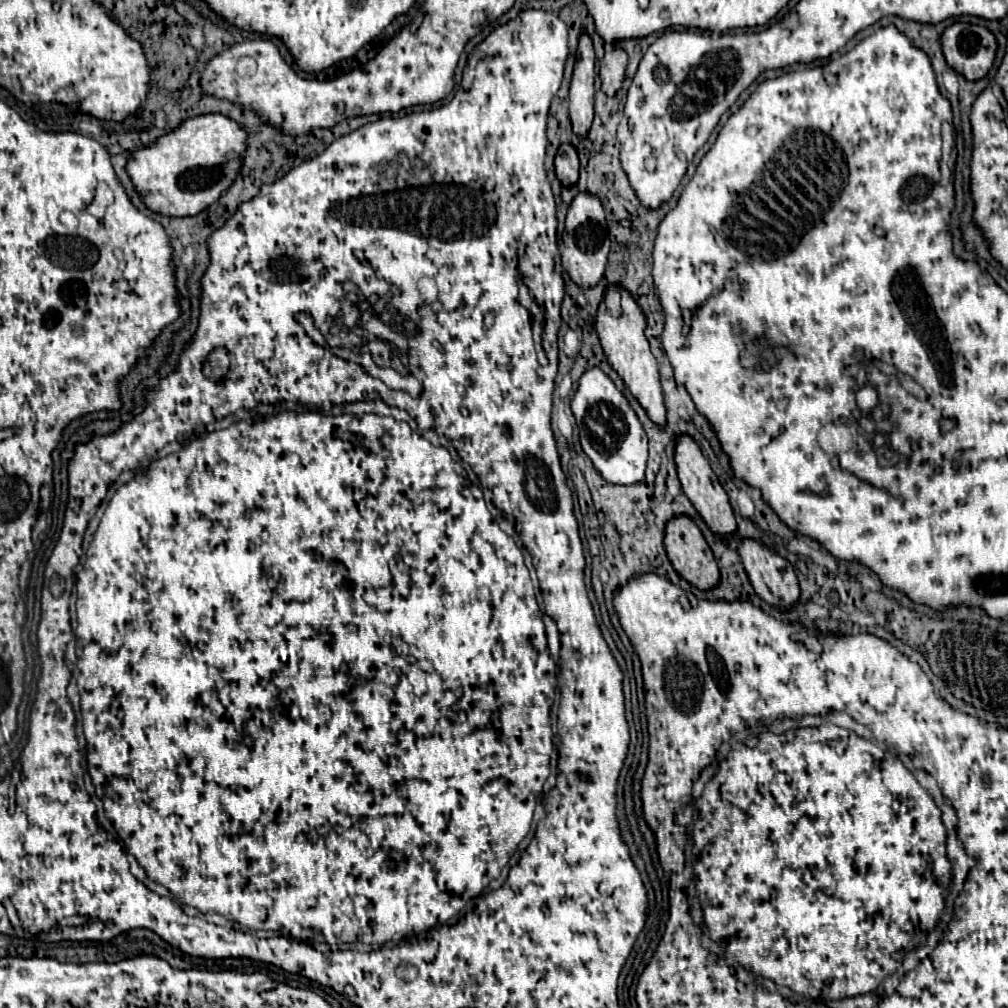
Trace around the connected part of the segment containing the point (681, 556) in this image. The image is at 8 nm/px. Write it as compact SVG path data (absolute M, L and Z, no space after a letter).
M672 518L672 522L668 522L664 546L666 546L668 558L674 566L674 570L680 574L680 578L690 582L698 590L710 590L710 588L718 586L718 582L720 582L718 564L712 556L712 550L706 544L702 532L698 530L698 526L690 518Z

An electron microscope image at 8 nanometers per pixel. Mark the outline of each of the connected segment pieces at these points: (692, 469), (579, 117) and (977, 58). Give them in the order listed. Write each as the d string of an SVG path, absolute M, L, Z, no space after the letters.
M680 436L676 442L676 466L678 466L678 478L682 482L682 490L690 498L690 502L694 504L694 508L698 510L702 520L708 524L708 528L714 532L714 536L718 540L730 538L738 528L732 506L730 506L728 496L726 496L724 488L720 486L716 474L712 472L708 458L702 454L700 446L690 436Z
M582 34L574 76L570 84L570 120L576 136L586 136L594 120L594 76L596 76L596 56L592 40Z
M956 22L942 34L942 50L948 66L966 80L980 80L988 74L996 48L994 34L978 24Z

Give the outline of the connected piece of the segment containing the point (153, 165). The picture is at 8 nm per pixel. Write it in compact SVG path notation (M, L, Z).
M222 114L186 118L172 132L130 152L126 172L148 210L162 216L196 216L208 208L240 172L246 132Z

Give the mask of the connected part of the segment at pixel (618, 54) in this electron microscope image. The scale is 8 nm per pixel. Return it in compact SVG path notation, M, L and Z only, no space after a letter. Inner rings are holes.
M612 48L602 58L600 80L602 80L602 90L608 96L614 96L622 88L624 72L626 72L626 62L628 62L628 56L626 56L626 52L622 48Z

